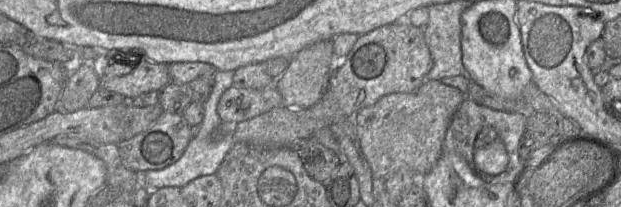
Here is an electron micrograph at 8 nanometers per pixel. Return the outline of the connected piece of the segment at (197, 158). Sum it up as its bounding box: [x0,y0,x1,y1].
[144,70,235,189]

